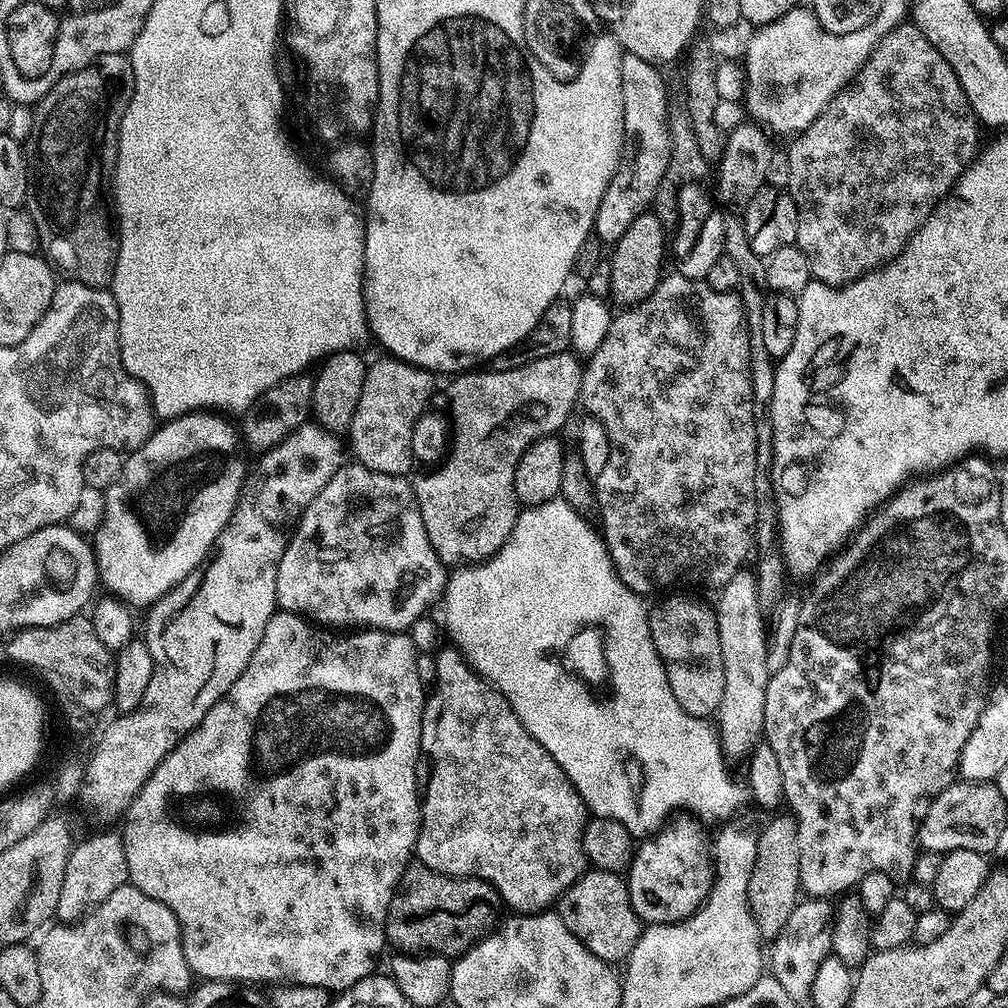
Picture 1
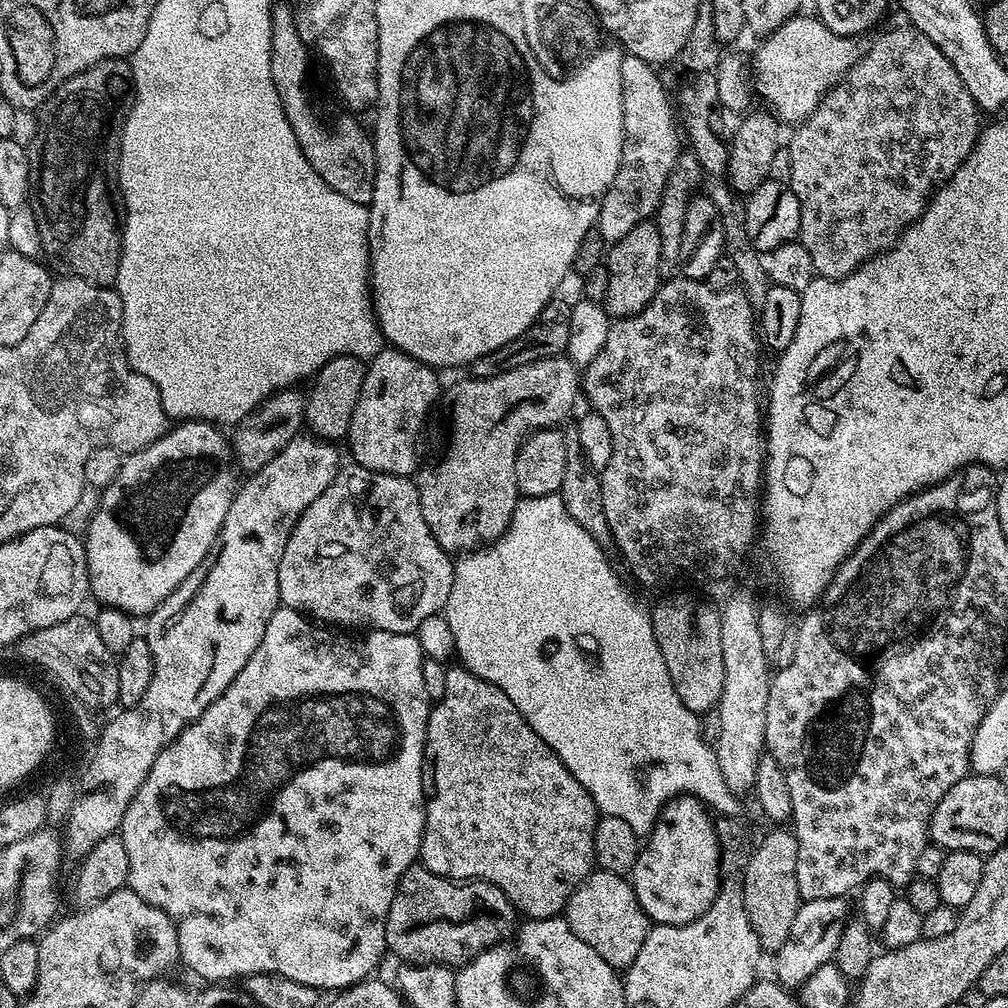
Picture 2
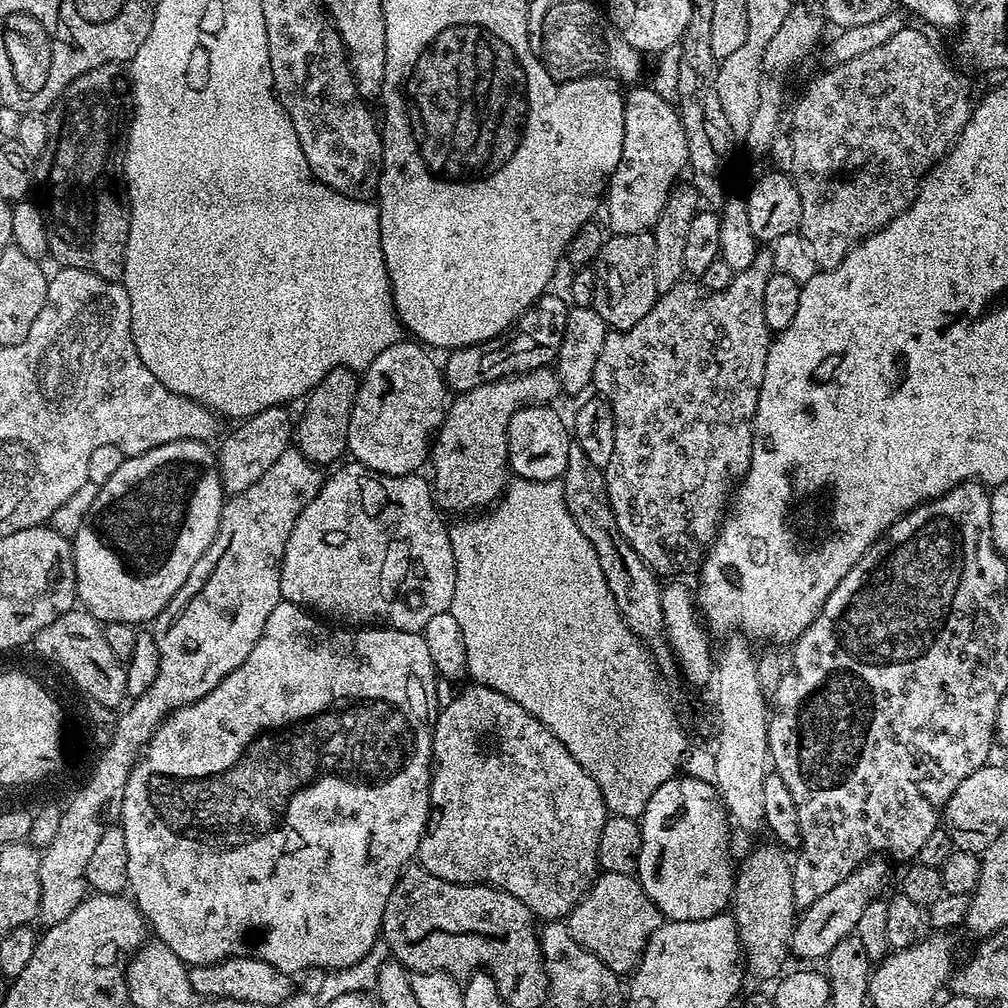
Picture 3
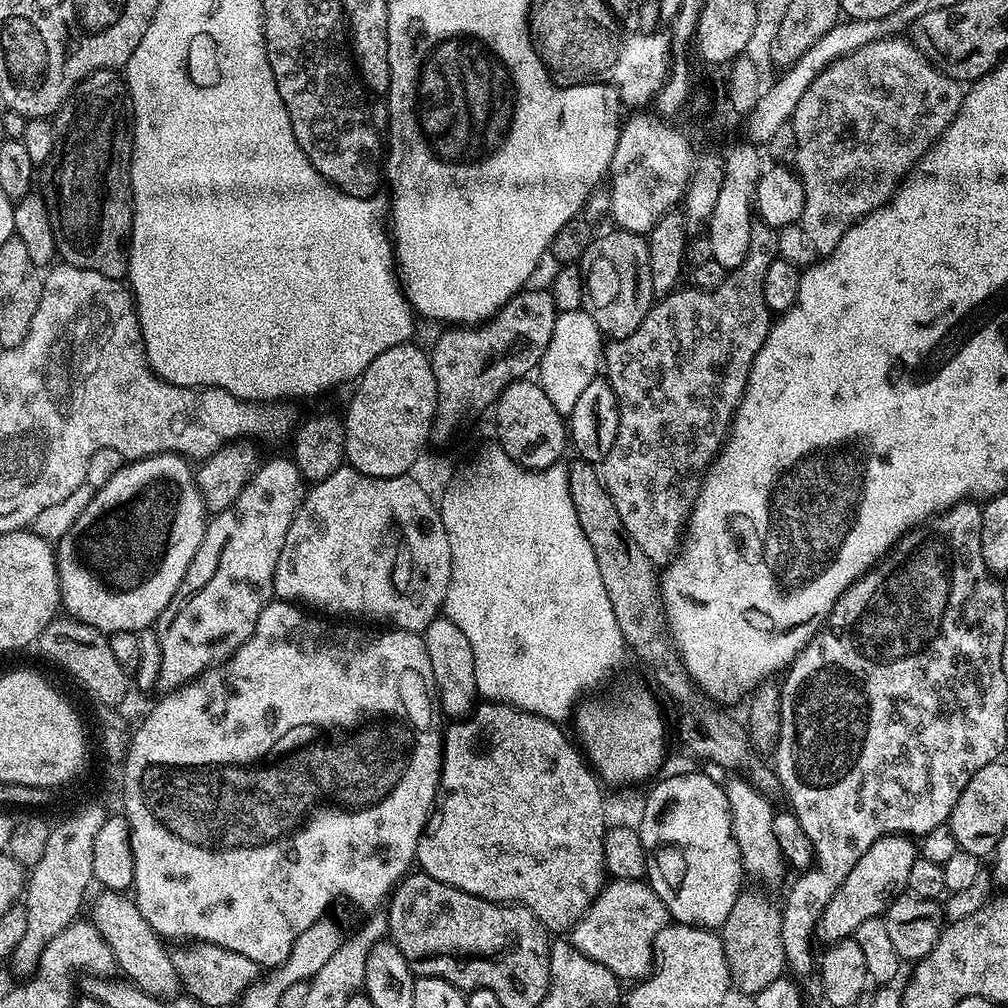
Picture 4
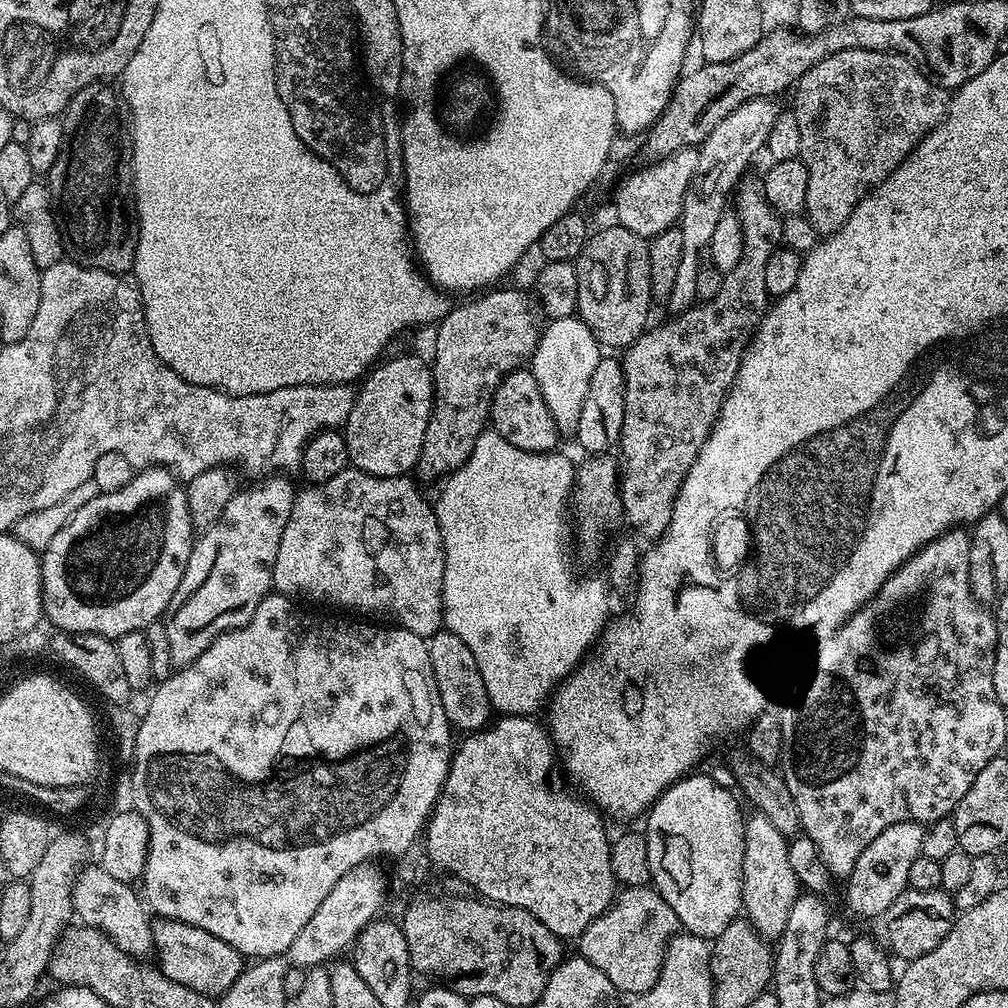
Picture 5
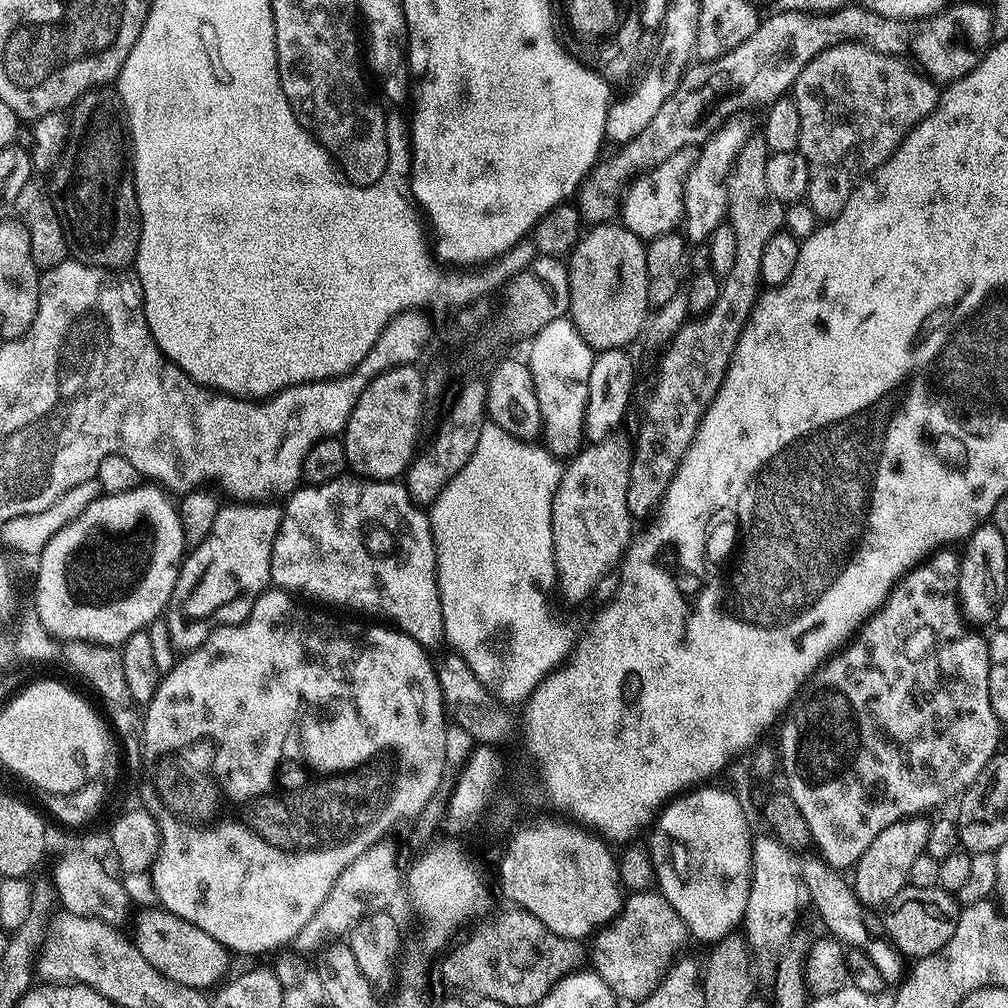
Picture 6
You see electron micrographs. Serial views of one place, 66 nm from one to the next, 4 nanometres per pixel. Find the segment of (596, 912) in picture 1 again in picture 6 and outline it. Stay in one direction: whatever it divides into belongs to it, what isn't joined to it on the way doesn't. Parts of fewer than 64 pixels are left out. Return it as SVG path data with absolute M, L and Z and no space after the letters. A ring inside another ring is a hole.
M659 891L633 892L625 899L616 919L591 937L590 964L602 978L602 982L606 982L606 986L610 986L610 990L621 1001L644 1000L667 976L669 968L681 955L680 947L688 939L688 927L682 922L682 918L678 918L678 910L674 910L674 906L670 906L670 902L666 902Z

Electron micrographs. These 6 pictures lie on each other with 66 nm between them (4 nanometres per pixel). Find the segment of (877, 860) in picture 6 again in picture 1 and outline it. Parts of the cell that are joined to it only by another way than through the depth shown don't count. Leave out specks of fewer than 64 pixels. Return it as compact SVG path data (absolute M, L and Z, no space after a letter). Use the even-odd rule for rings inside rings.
M804 898L786 918L786 926L777 936L771 937L770 975L790 994L797 1006L811 1005L814 1000L818 966L832 952L832 918L834 908L824 898ZM829 904L829 905L828 905Z

